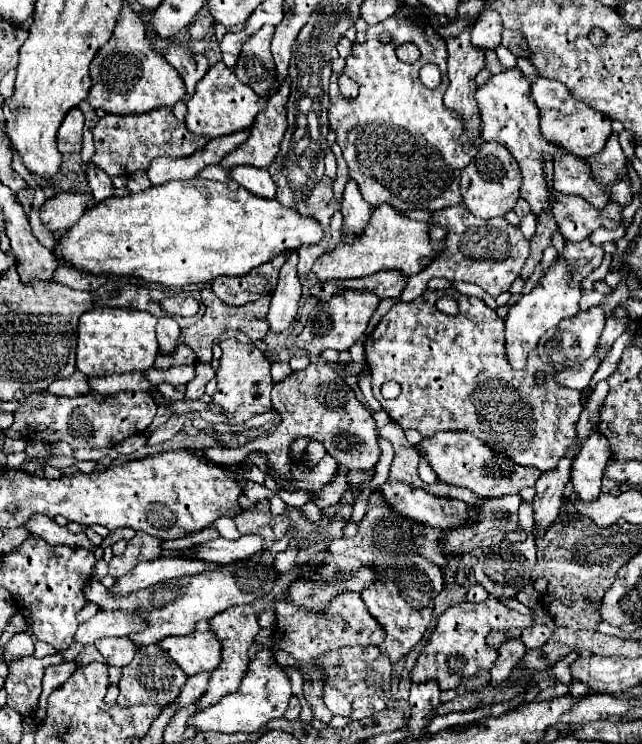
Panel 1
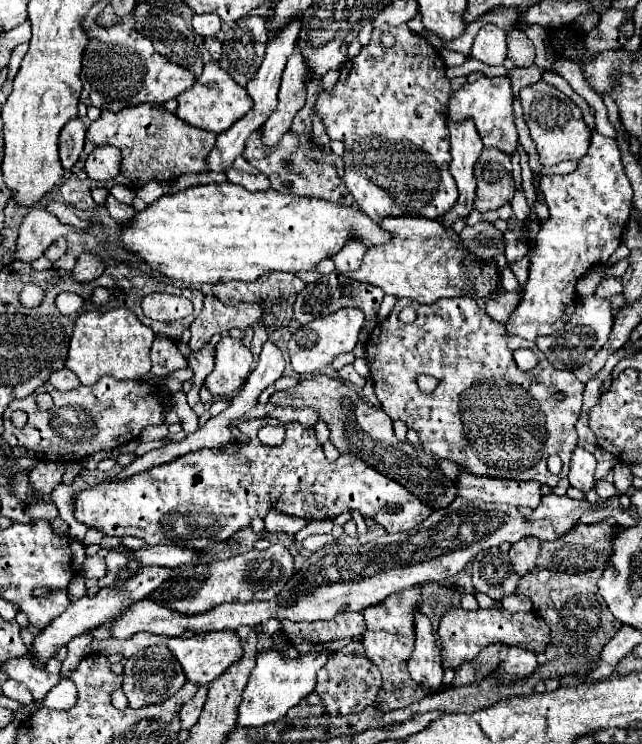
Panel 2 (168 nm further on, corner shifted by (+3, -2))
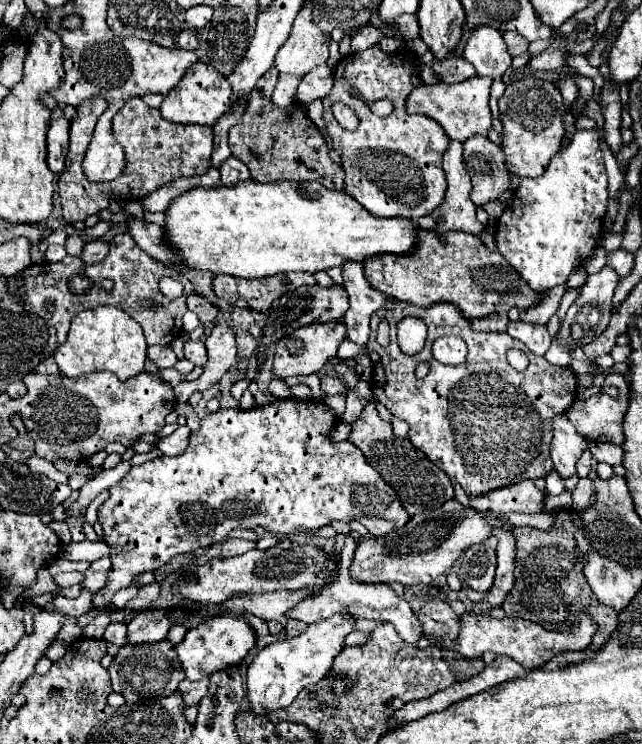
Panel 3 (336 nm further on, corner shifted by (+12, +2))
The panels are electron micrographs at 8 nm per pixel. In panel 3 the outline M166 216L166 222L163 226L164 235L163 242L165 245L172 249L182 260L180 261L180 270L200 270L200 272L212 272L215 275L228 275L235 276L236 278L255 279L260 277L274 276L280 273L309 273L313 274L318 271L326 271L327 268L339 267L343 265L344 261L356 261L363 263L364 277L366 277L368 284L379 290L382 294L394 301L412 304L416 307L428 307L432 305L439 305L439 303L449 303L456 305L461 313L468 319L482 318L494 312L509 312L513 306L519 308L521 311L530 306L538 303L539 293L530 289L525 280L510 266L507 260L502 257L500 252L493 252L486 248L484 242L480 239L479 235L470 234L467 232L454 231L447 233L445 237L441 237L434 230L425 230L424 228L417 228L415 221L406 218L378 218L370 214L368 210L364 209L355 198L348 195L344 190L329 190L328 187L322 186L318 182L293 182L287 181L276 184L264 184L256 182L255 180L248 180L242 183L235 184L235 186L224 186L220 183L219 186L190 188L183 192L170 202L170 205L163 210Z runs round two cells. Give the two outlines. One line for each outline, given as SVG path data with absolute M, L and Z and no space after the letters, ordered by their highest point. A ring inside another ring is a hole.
M248 180L235 186L219 186L190 188L183 192L170 202L170 205L163 210L166 216L166 222L163 226L163 242L172 249L182 260L180 261L180 270L200 270L200 272L212 272L215 275L235 276L236 278L255 279L260 277L274 276L280 273L309 273L313 274L318 271L326 271L327 268L339 267L344 261L356 261L363 263L370 257L379 256L380 254L407 254L414 252L415 245L418 244L418 228L415 221L406 218L378 218L364 209L355 198L348 195L344 190L329 190L328 187L322 186L318 182L293 182L287 181L276 184L264 184L255 180Z
M418 228L418 244L414 252L407 254L380 254L363 261L364 277L368 284L394 301L428 307L449 303L456 305L468 319L482 318L494 312L509 312L513 306L521 311L538 303L539 293L530 289L525 280L510 266L500 252L486 248L479 235L454 231L441 237L434 230Z

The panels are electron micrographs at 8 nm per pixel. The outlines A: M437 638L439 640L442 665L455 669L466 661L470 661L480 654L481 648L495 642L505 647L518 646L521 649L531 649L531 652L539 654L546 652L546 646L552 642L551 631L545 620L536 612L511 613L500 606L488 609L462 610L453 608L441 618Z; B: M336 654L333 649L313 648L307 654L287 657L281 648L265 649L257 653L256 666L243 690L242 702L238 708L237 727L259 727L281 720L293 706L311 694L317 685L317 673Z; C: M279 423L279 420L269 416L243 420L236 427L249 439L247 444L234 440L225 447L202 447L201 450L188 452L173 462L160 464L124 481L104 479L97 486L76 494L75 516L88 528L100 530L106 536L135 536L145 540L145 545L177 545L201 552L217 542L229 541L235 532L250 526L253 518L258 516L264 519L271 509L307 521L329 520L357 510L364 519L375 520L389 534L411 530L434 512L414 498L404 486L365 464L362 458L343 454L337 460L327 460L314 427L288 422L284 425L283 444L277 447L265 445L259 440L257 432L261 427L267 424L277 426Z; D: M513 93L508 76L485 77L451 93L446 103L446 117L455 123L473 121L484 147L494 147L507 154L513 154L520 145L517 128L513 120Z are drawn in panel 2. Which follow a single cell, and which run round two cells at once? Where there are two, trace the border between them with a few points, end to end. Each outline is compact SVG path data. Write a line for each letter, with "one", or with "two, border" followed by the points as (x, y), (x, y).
A: one
B: one
C: one
D: one

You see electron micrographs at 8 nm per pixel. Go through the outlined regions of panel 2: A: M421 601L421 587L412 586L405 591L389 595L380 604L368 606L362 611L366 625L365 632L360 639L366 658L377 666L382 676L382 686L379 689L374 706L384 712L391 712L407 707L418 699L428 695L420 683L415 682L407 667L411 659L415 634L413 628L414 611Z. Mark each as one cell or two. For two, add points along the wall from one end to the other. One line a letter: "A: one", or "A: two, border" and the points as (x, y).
A: one

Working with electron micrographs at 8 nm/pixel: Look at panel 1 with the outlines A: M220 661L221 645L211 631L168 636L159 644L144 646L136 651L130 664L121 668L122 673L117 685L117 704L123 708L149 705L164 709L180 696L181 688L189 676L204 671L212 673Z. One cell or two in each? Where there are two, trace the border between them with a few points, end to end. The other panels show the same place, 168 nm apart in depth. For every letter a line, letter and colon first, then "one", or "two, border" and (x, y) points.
A: two, border (159, 644), (173, 661), (188, 677)

